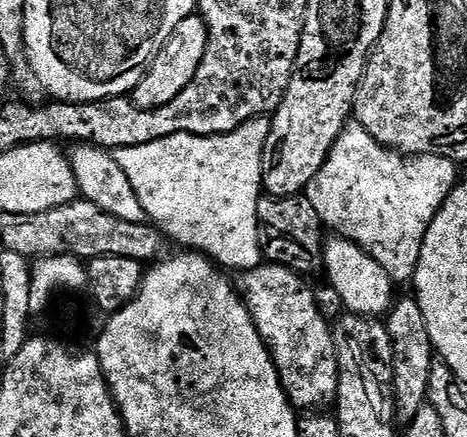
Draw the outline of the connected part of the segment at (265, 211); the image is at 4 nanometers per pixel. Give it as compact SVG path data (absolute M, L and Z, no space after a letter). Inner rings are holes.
M304 194L292 195L286 199L263 197L259 201L257 224L261 253L268 262L290 267L305 277L322 270L321 246L325 243L326 232L319 213L315 213L315 205L311 205Z

